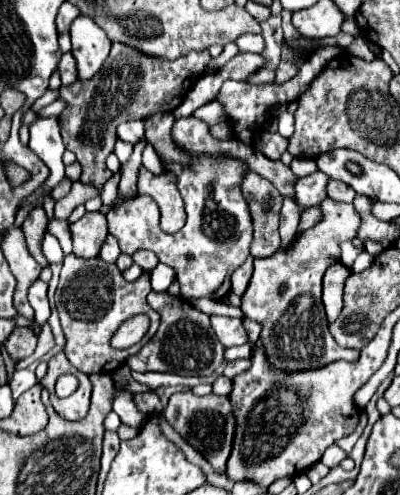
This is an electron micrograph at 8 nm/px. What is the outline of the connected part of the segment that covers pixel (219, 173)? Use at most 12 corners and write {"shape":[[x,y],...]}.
{"shape":[[162,160],[187,223],[159,227],[151,197],[106,214],[123,253],[151,249],[181,297],[223,299],[249,255],[245,165]]}

